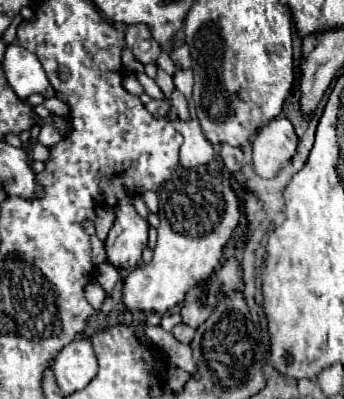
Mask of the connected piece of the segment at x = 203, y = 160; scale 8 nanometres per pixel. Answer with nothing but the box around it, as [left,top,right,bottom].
[175,114,215,168]

